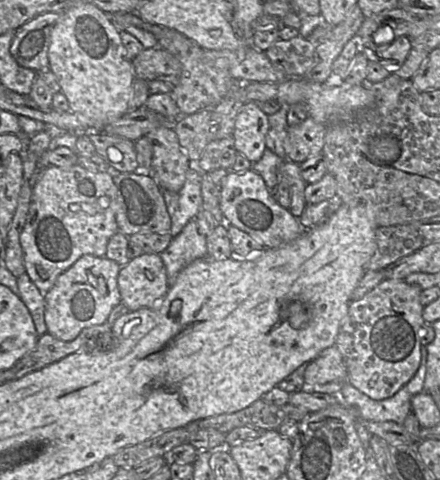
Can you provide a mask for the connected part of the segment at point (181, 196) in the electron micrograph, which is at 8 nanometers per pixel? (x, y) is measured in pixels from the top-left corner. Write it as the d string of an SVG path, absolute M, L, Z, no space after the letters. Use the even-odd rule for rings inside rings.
M191 164L180 191L162 190L171 217L170 234L173 237L180 234L189 221L196 220L202 208L201 182L202 173L197 170L196 165Z

